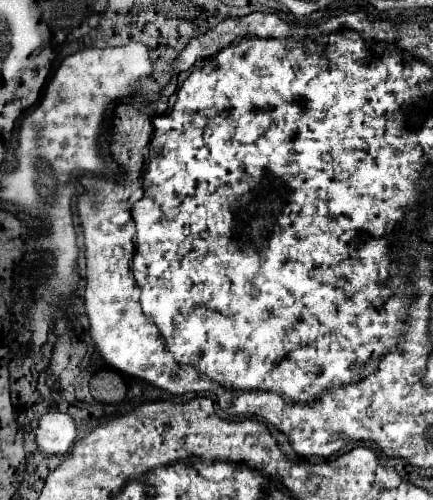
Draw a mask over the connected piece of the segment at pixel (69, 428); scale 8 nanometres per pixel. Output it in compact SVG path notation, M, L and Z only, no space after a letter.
M65 412L43 414L35 430L37 446L47 454L67 454L75 442L75 436L75 422Z

